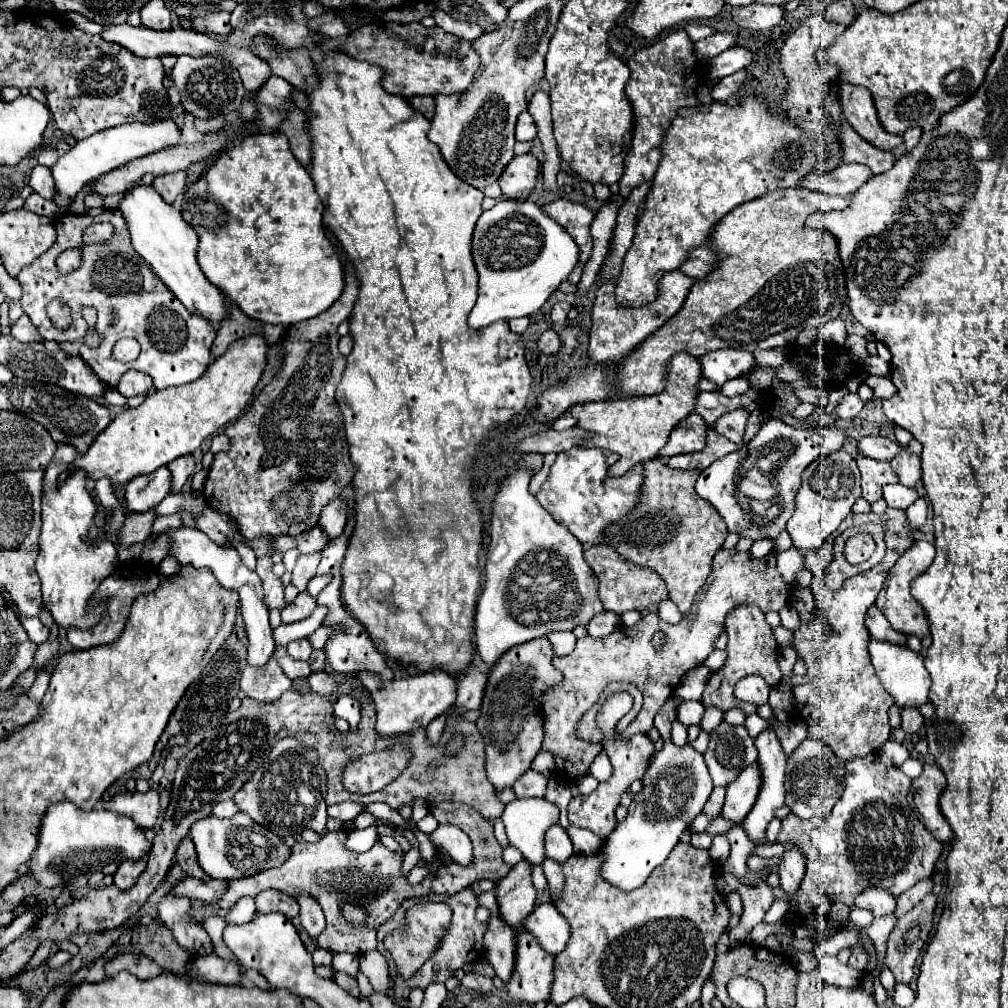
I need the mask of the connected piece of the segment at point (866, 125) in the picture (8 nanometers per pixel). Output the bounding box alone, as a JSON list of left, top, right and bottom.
[840,82,902,150]

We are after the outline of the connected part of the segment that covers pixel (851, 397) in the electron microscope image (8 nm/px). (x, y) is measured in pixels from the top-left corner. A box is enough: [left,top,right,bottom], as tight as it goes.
[832,394,864,420]

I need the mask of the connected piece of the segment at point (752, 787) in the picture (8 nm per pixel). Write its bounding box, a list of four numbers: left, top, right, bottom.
[722,764,760,824]

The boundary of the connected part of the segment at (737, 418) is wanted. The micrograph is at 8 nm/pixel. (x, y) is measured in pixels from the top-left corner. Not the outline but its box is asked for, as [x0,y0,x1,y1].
[714,408,750,444]

